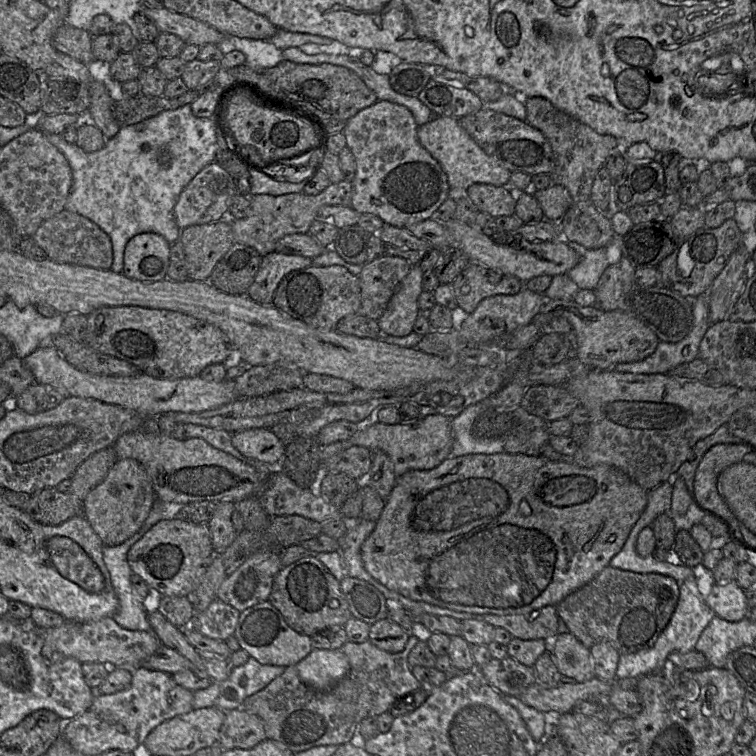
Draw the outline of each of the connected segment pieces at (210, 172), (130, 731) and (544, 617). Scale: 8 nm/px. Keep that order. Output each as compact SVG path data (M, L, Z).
M212 162L210 164L208 164L207 166L205 166L186 186L185 188L182 190L182 192L179 195L179 198L177 200L177 203L174 207L174 217L175 217L175 221L177 223L177 225L179 226L179 228L184 229L188 226L193 226L193 225L200 225L200 224L207 224L207 223L211 223L211 222L216 222L216 221L220 221L223 220L225 218L228 217L228 209L230 206L230 199L232 198L232 196L234 194L239 194L237 192L234 191L234 182L231 178L231 176L229 175L229 173L222 167L220 166L217 162Z
M144 667L131 669L131 673L132 681L128 688L111 695L96 693L86 711L76 718L64 722L62 735L76 751L85 755L97 755L110 750L134 752L139 747L143 747L144 740L154 728L193 710L194 692L176 684L172 675Z
M554 605L520 614L477 614L474 618L482 619L494 627L506 629L513 638L522 640L545 639L547 643L558 635L560 621Z

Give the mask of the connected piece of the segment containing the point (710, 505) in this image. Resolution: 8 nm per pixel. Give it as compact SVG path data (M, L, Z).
M725 443L712 446L701 459L694 478L694 494L706 508L721 516L735 517L717 489L719 474L728 466L741 462L748 454L748 448Z

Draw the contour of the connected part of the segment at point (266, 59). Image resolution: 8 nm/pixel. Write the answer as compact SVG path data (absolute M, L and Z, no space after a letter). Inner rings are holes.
M226 36L220 43L215 44L225 55L238 50L246 56L245 65L253 70L271 68L283 61L282 50L269 40L256 40Z

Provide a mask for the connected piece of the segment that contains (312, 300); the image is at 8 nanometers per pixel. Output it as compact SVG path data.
M340 265L332 266L309 266L295 270L286 275L279 283L273 298L275 306L284 314L303 321L307 325L323 330L336 330L336 325L345 316L359 314L361 305L361 287L358 276Z

